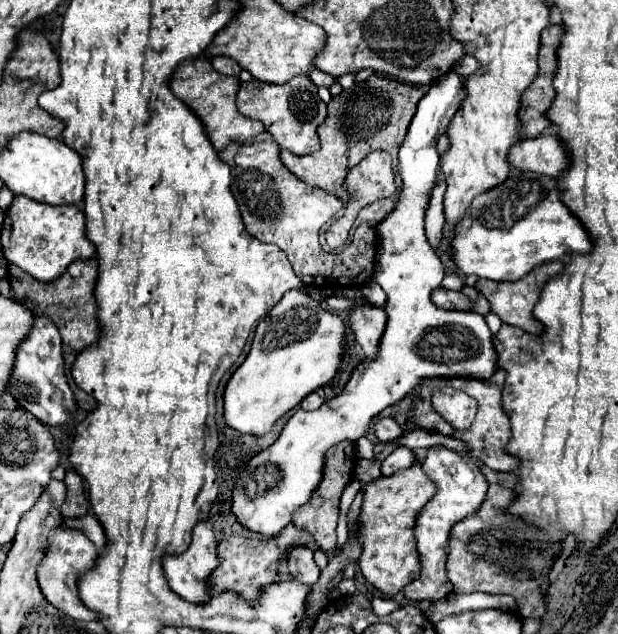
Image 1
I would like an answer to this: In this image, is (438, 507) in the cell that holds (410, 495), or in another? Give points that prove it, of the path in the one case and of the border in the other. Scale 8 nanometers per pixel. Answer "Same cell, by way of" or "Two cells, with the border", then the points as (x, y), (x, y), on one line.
Two cells, with the border (410, 582), (417, 579), (421, 573), (420, 552), (417, 548), (415, 536), (416, 519), (437, 491), (437, 485), (426, 475), (422, 463)

